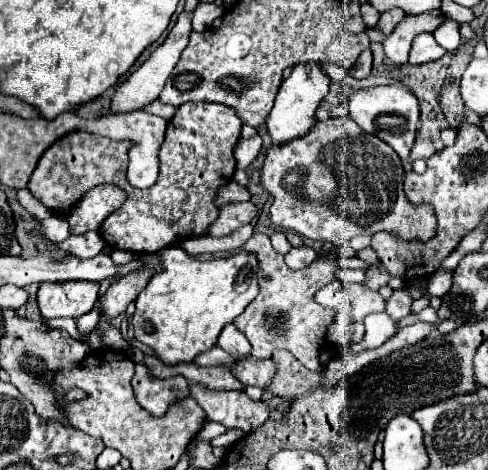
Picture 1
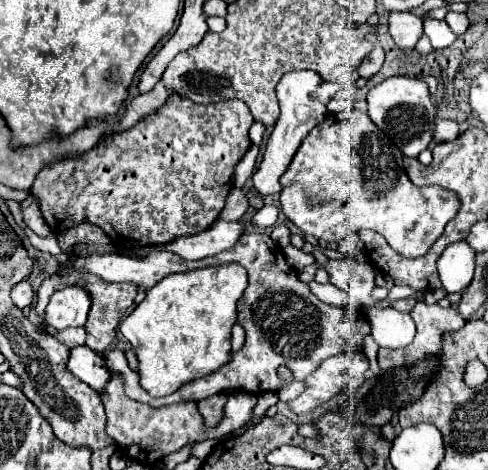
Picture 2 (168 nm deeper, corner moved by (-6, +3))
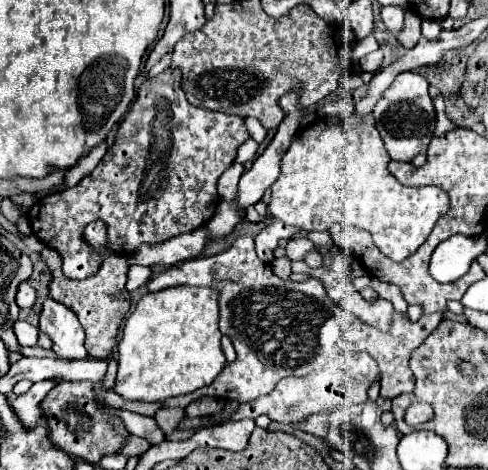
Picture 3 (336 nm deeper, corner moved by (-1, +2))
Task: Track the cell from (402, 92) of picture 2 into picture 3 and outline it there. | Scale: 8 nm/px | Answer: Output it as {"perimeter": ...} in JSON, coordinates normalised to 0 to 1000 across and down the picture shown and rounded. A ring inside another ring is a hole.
{"perimeter":[[[830,151],[785,198],[764,232],[773,274],[789,300],[797,334],[809,343],[842,343],[850,330],[871,326],[891,279],[891,232],[875,198],[875,168],[855,151]]]}

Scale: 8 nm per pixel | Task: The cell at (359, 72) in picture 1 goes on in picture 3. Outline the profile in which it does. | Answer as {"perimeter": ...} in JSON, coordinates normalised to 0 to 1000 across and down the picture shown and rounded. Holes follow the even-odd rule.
{"perimeter":[[[764,109],[764,113],[756,113],[756,117],[748,117],[740,130],[736,130],[736,138],[740,138],[740,147],[744,151],[756,151],[756,155],[768,155],[777,143],[781,143],[781,130],[785,130],[785,109]]]}

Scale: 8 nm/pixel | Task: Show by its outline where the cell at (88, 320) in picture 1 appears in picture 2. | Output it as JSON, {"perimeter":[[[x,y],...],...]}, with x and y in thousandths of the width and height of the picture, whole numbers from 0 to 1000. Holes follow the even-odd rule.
{"perimeter":[[[152,736],[143,749],[148,753],[143,753],[139,787],[152,791],[160,804],[168,804],[180,821],[197,826],[197,834],[205,834],[225,804],[213,762],[189,749],[180,736]]]}

